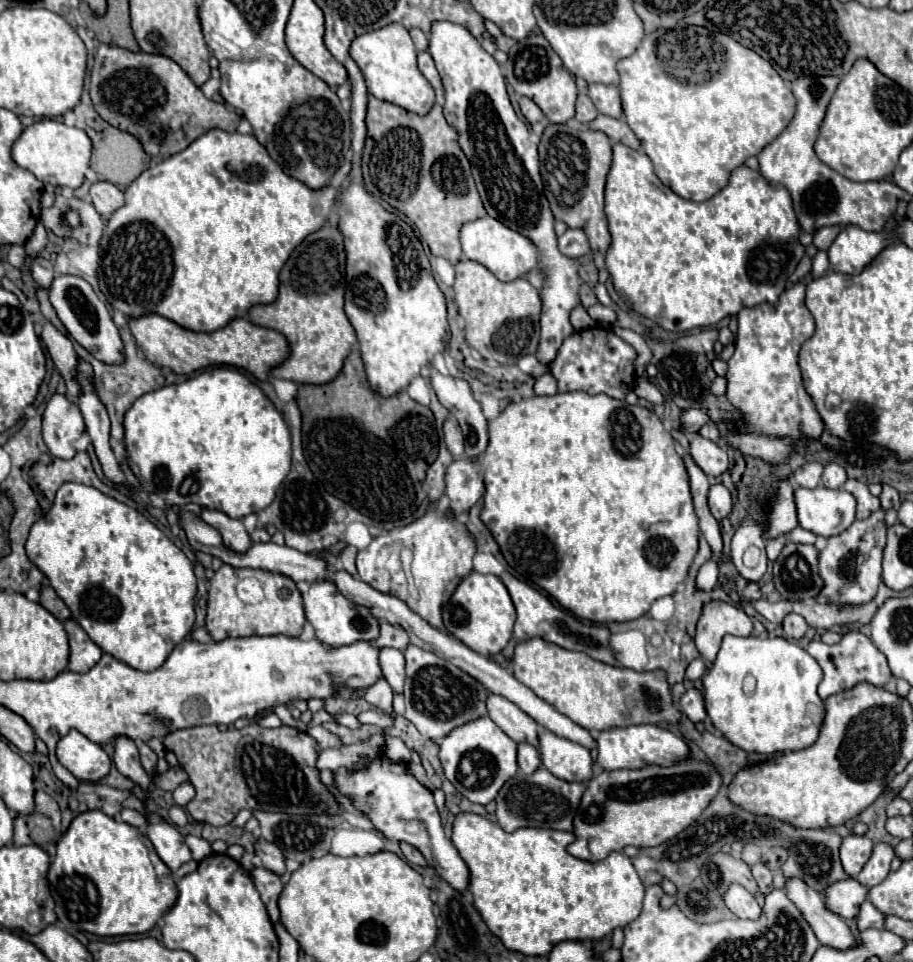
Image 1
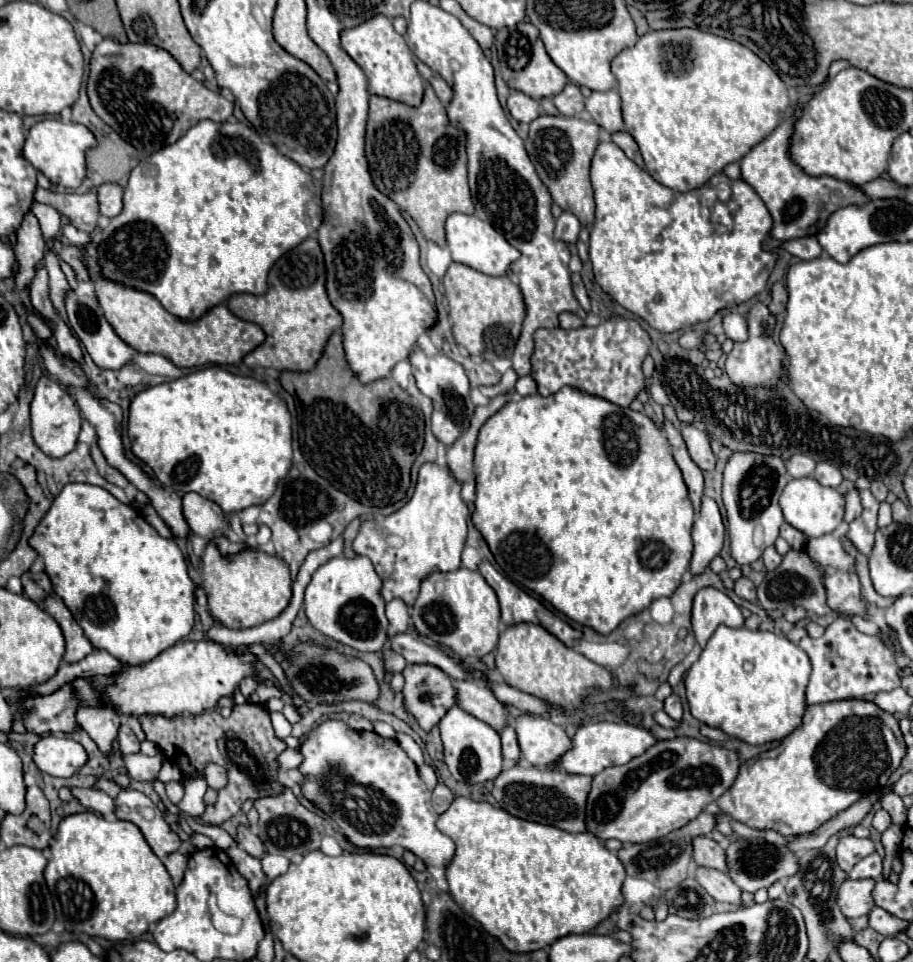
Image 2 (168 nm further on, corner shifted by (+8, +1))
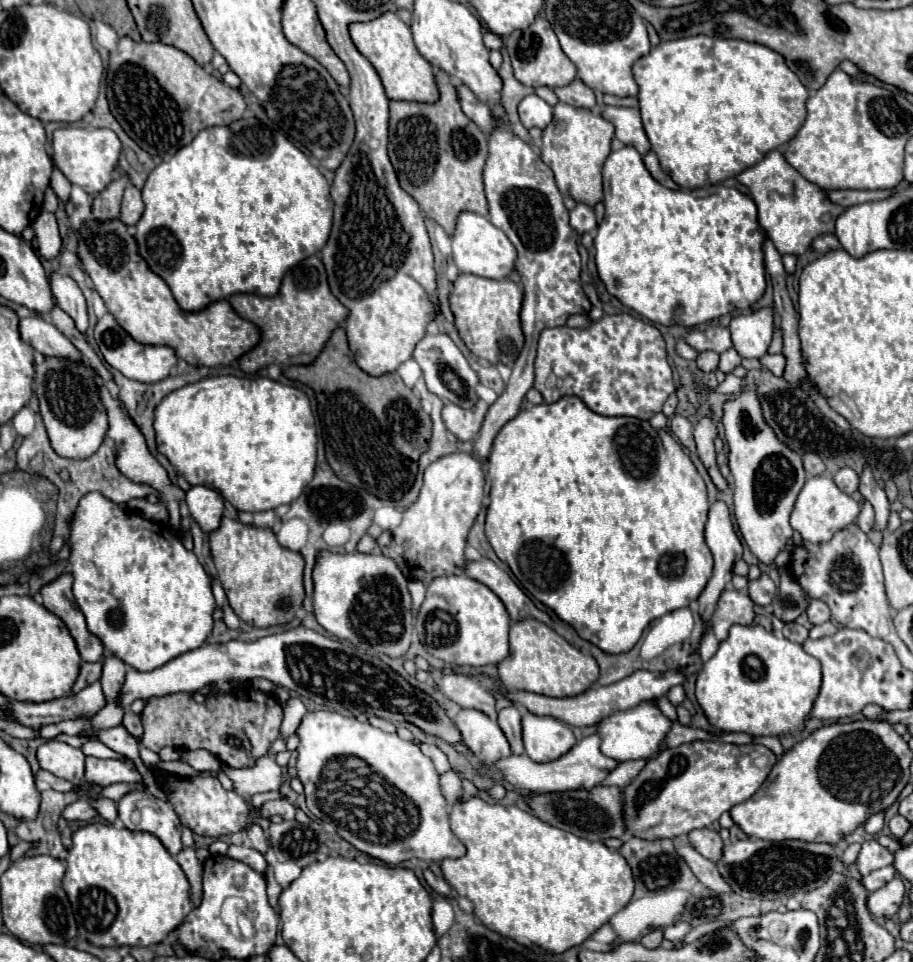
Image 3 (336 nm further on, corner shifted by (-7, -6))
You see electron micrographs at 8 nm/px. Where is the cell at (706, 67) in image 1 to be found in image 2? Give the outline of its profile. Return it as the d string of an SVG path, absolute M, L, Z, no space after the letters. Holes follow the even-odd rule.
M665 29L665 31L649 31L643 37L639 37L639 41L621 51L613 61L611 61L611 71L615 73L617 81L619 81L619 95L623 101L623 121L625 121L625 129L633 135L633 139L639 145L639 151L645 159L645 167L651 173L651 177L655 181L659 181L661 185L673 189L673 191L693 191L697 187L701 187L709 177L717 175L723 171L725 165L729 163L737 163L743 159L743 155L749 153L751 147L755 147L759 141L763 141L783 119L787 109L791 107L791 99L789 99L789 91L787 85L777 77L777 73L773 73L773 69L769 65L765 65L765 61L761 61L751 49L747 49L745 45L737 43L737 41L729 41L725 37L717 37L713 33L705 33L701 29Z

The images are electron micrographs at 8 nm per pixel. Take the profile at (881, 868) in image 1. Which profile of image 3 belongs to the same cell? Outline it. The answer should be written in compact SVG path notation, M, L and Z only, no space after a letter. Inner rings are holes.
M884 866L884 868L878 868L878 870L870 872L868 876L864 876L862 884L866 886L868 892L874 892L874 890L882 888L886 882L890 882L894 878L894 874L896 874L894 866Z

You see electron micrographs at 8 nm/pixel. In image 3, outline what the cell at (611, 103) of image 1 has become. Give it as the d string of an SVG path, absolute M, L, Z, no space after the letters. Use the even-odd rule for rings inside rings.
M606 106L602 110L602 116L614 124L616 138L626 144L634 146L640 154L646 154L650 150L650 142L644 134L640 112L638 108L624 108L624 106Z

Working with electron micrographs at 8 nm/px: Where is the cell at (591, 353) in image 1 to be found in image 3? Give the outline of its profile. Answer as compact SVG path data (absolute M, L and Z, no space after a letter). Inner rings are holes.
M630 314L604 316L590 328L546 328L538 340L536 382L534 388L544 396L546 404L560 400L572 390L574 396L604 416L634 416L650 420L662 412L662 406L676 386L666 356L666 344L660 330ZM570 378L572 388L562 382Z

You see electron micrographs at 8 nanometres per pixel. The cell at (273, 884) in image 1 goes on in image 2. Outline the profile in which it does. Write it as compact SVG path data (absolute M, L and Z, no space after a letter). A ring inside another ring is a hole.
M231 845L229 849L225 849L225 853L227 853L229 859L235 863L237 871L249 881L251 891L257 895L257 893L259 893L259 887L267 885L265 873L263 873L263 869L261 869L261 861L259 861L257 857L251 857L247 851L239 849L237 845Z

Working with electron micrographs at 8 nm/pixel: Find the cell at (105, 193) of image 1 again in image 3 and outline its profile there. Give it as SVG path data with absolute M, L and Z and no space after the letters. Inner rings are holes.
M128 184L128 188L124 190L124 198L122 198L122 212L120 212L120 220L126 226L134 226L140 216L144 212L144 202L140 196L140 190L134 188L132 184Z

